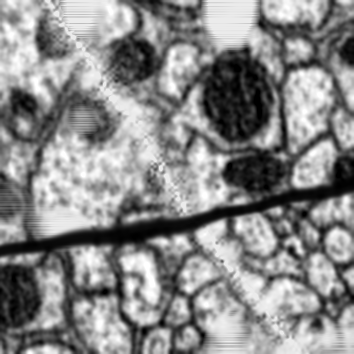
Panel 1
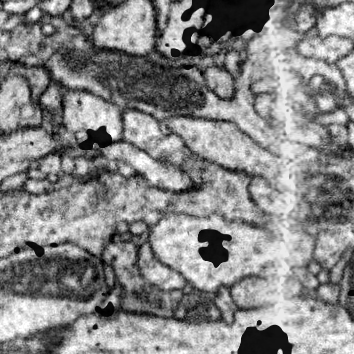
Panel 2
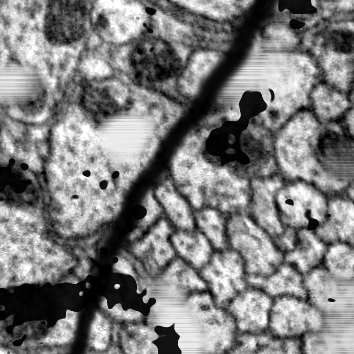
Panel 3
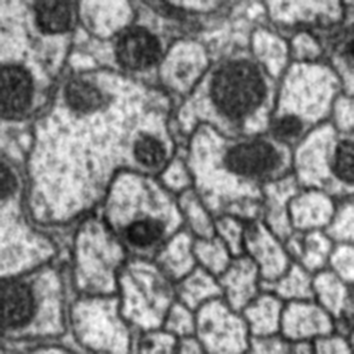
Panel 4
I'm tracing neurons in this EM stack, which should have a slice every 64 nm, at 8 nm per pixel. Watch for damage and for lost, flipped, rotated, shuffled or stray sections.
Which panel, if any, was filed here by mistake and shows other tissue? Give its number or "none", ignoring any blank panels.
2

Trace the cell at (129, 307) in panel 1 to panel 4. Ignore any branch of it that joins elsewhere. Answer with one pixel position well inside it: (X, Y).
(149, 317)

